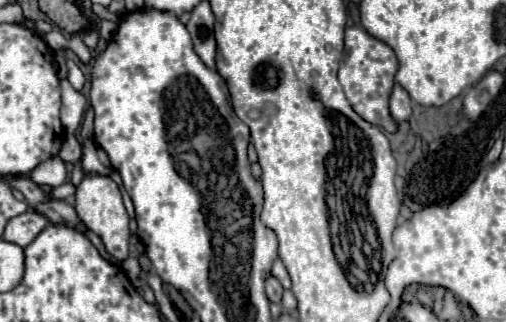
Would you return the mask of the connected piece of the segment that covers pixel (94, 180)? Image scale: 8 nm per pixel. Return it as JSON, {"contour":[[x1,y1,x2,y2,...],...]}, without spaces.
{"contour":[[97,173,85,175,81,185,77,187,77,193,75,193,75,211,77,211,79,219,87,225,87,229,91,229,95,235,101,237,109,255,113,255,119,261,127,259,127,253,129,253,129,215,125,211,119,185,111,177,103,177]]}

